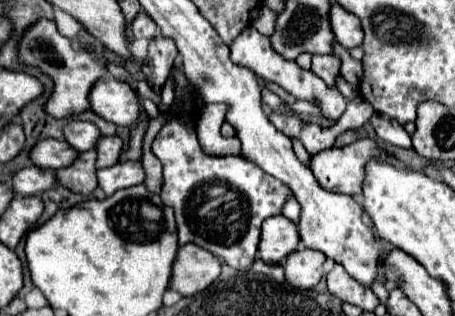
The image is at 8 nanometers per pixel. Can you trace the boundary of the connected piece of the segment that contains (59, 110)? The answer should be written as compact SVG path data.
M38 19L36 25L30 25L24 31L18 41L18 61L22 65L38 67L54 81L54 93L48 97L44 111L56 119L88 111L88 93L94 81L98 81L106 73L106 61L94 59L86 49L74 49L72 39L62 37L56 31L56 23L52 19Z

